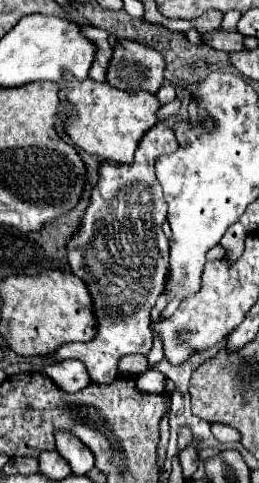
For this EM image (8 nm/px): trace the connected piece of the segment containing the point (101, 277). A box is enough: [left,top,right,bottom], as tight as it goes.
[45,123,177,383]

